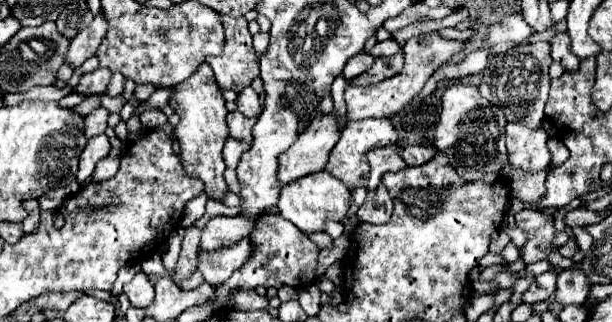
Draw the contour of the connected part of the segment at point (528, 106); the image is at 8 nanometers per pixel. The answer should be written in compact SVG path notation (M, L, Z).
M531 42L523 46L515 46L507 52L489 56L489 64L483 70L481 80L481 96L485 96L491 104L499 106L509 122L525 120L529 126L539 126L543 120L543 106L549 94L549 42Z

